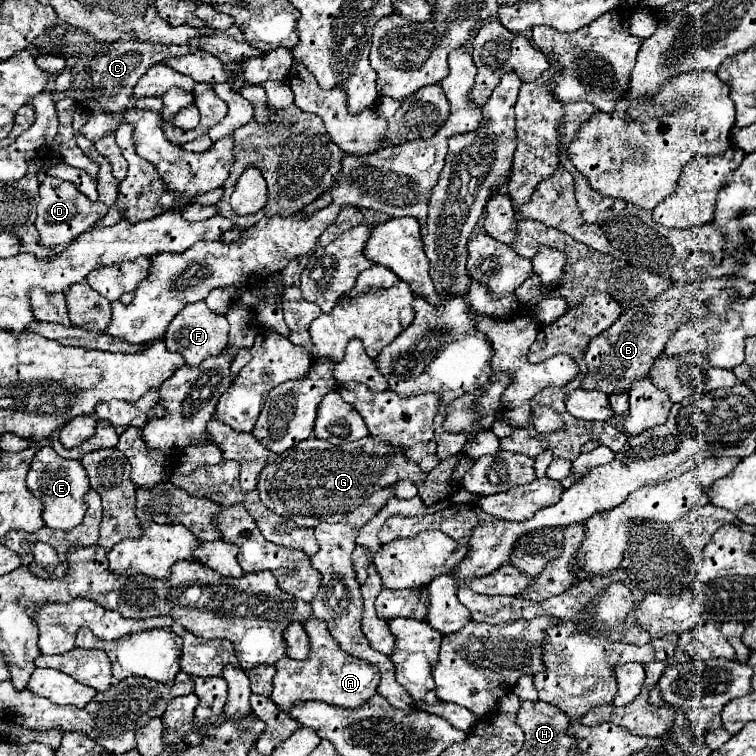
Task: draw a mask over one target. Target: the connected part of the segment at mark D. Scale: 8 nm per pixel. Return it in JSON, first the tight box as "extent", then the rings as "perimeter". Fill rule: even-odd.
{"extent":[36,177,108,247],"perimeter":[[[46,177],[40,183],[40,201],[36,207],[36,229],[40,233],[38,245],[42,247],[56,247],[56,245],[68,245],[74,237],[78,237],[84,231],[90,231],[108,211],[108,205],[104,203],[92,203],[84,193],[76,189],[70,181],[60,181],[56,177]]]}

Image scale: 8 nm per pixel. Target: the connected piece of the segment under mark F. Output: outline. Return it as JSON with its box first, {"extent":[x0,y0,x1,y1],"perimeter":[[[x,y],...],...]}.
{"extent":[164,301,228,367],"perimeter":[[[204,301],[186,305],[172,319],[172,323],[168,325],[168,331],[164,335],[164,345],[168,347],[168,351],[180,353],[190,367],[200,365],[204,359],[208,359],[212,355],[220,355],[224,351],[226,343],[228,343],[228,321],[226,321],[226,317],[212,313]]]}

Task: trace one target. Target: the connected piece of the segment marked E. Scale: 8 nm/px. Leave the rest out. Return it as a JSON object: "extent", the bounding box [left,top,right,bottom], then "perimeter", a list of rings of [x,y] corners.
{"extent":[26,447,88,529],"perimeter":[[[42,447],[36,457],[32,459],[30,473],[26,477],[28,489],[44,503],[44,513],[42,519],[48,527],[54,529],[72,529],[80,525],[86,513],[86,503],[84,503],[84,493],[88,491],[88,475],[80,461],[74,459],[64,459],[60,457],[52,447]]]}

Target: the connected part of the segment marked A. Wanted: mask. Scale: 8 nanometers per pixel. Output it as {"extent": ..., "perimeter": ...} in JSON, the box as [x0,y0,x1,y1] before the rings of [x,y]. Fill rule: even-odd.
{"extent":[272,619,380,713],"perimeter":[[[308,619],[304,623],[304,629],[310,637],[310,657],[306,661],[294,661],[290,657],[284,657],[276,663],[272,701],[286,713],[290,713],[298,701],[324,701],[340,709],[356,709],[364,705],[376,693],[376,685],[380,681],[378,669],[372,667],[368,661],[344,653],[330,637],[322,619]]]}

